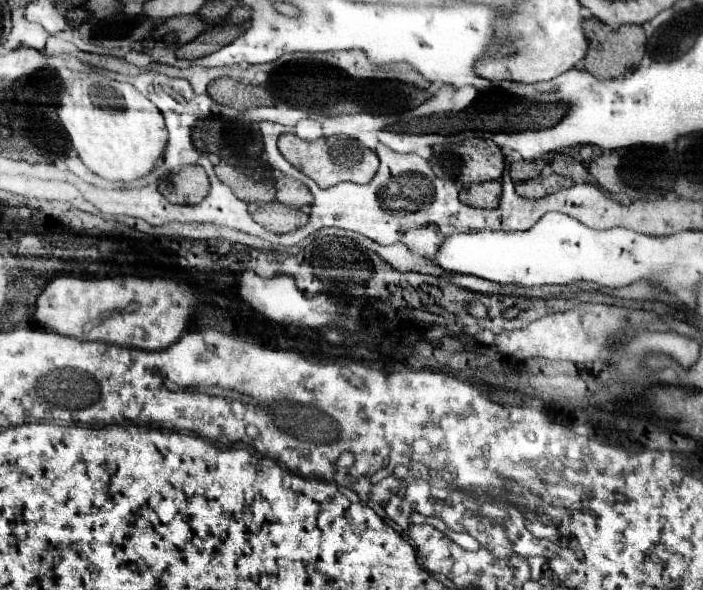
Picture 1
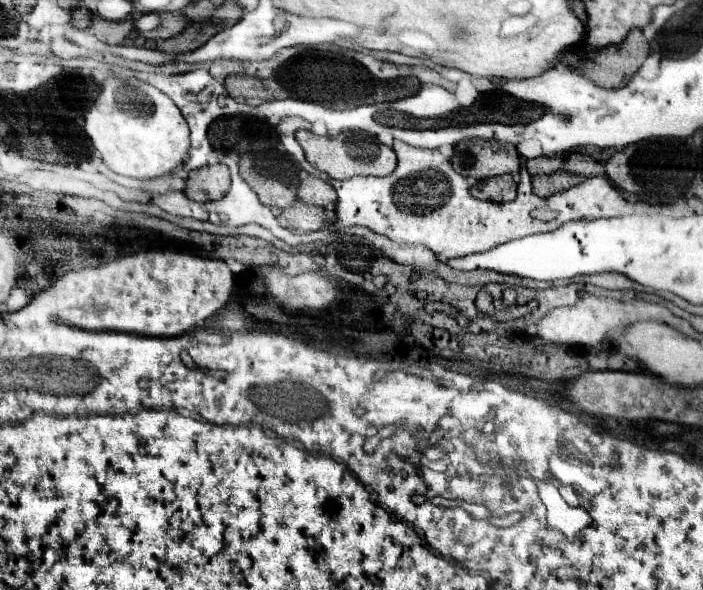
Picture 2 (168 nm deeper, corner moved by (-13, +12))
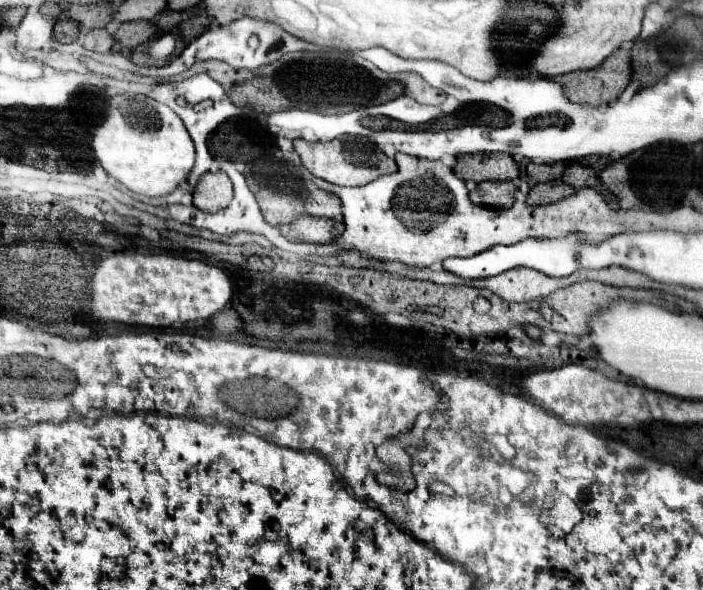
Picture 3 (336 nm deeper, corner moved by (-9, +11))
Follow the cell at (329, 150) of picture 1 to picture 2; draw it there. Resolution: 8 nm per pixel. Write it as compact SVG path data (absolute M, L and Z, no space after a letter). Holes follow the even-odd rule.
M298 130L296 140L304 148L306 160L314 168L326 172L334 180L348 180L352 176L388 176L396 168L394 150L384 146L384 144L378 144L378 142L354 144L350 140L344 140L344 136L334 136L334 138L332 136L314 136L308 130Z

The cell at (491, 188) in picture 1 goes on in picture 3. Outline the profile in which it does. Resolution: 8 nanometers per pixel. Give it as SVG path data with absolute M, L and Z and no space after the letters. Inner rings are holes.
M484 181L470 191L470 199L484 207L508 209L514 203L514 191L516 187L512 181Z

